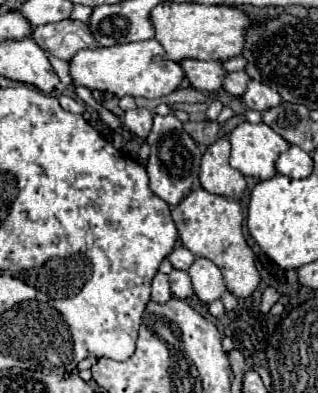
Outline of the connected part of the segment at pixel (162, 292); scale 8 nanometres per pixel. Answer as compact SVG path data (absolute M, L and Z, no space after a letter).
M157 273L153 279L153 293L151 299L155 303L167 303L171 299L171 291L169 291L169 279L163 273Z

